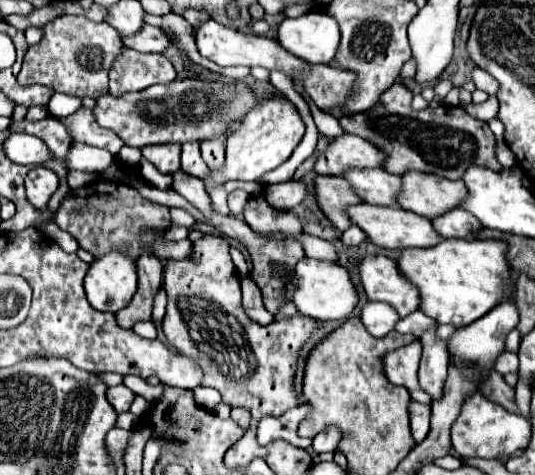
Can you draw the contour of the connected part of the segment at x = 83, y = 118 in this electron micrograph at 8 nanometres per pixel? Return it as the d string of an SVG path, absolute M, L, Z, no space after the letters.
M81 107L69 117L63 117L63 119L57 117L57 121L65 123L65 129L69 131L69 137L73 139L73 143L87 143L93 147L103 147L113 155L117 155L119 149L125 145L113 131L101 127L93 119L93 111L87 107Z

